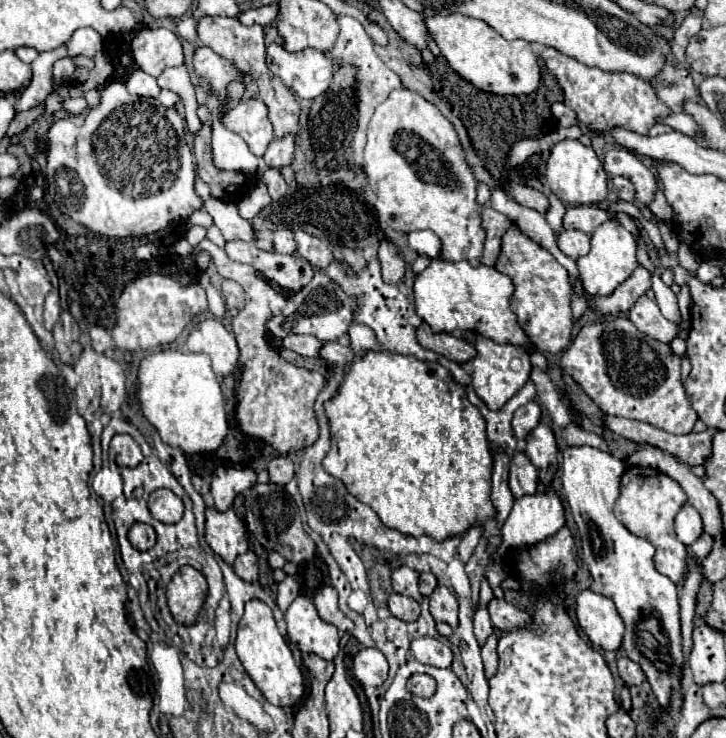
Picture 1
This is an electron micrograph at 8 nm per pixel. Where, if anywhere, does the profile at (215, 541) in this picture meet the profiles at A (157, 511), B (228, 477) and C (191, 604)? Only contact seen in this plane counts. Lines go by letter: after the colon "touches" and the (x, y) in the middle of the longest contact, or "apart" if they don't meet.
A: apart
B: touches (220, 510)
C: apart

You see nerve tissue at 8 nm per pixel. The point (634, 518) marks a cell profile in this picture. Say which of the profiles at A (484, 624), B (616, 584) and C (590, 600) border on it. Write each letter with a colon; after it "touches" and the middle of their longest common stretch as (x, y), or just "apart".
A: apart
B: touches (636, 534)
C: apart

